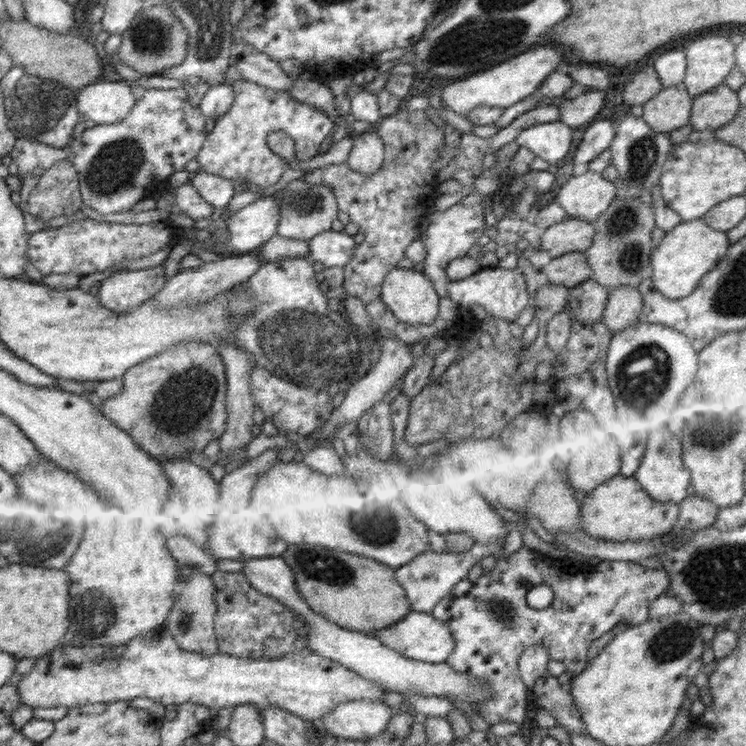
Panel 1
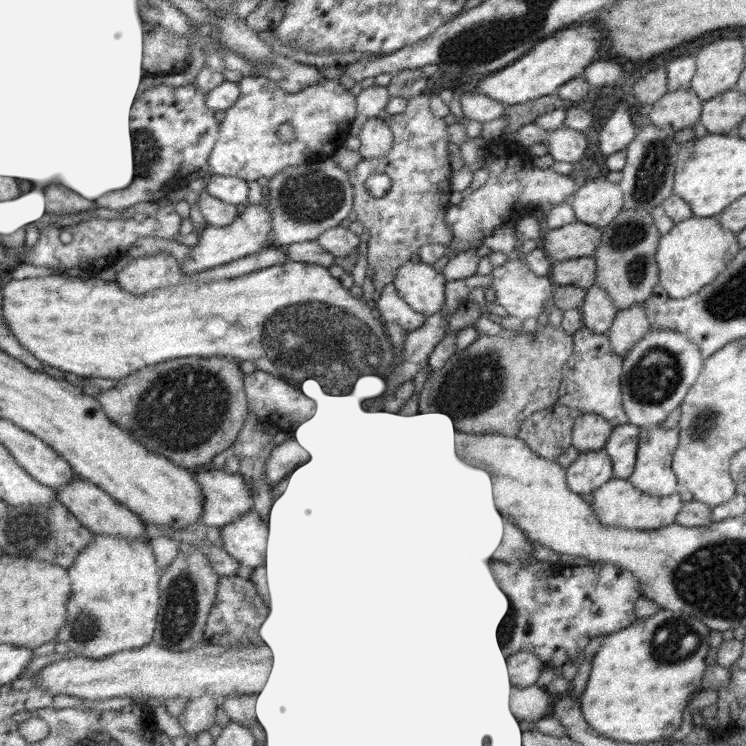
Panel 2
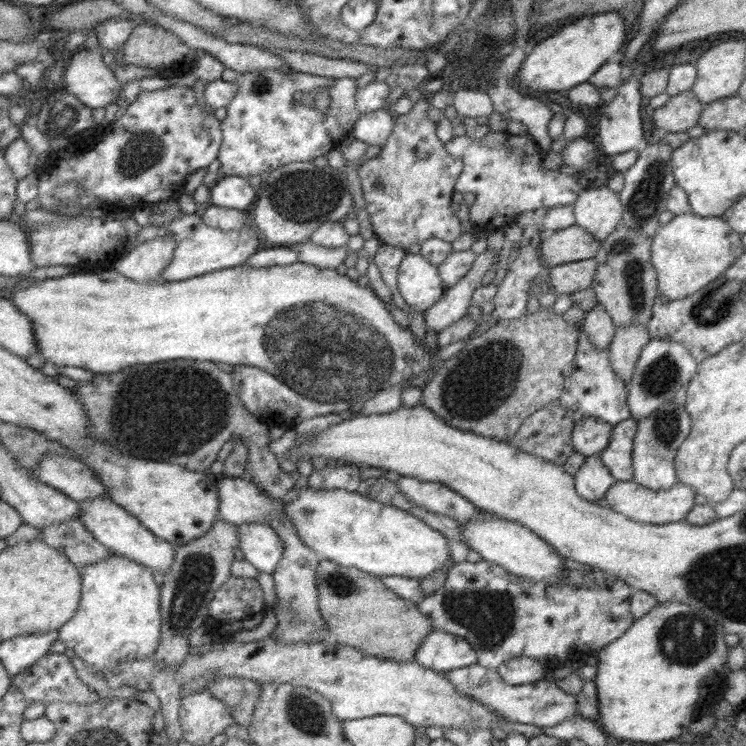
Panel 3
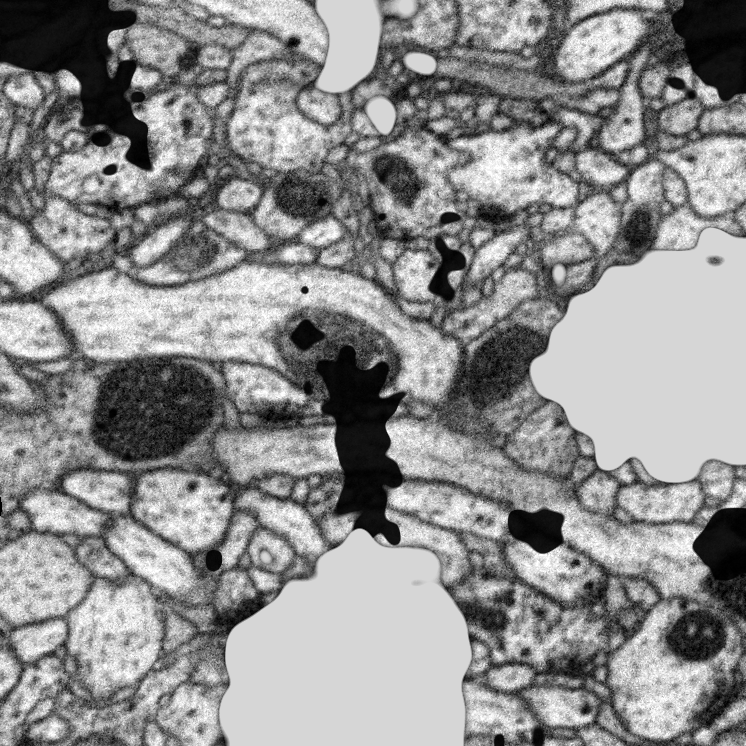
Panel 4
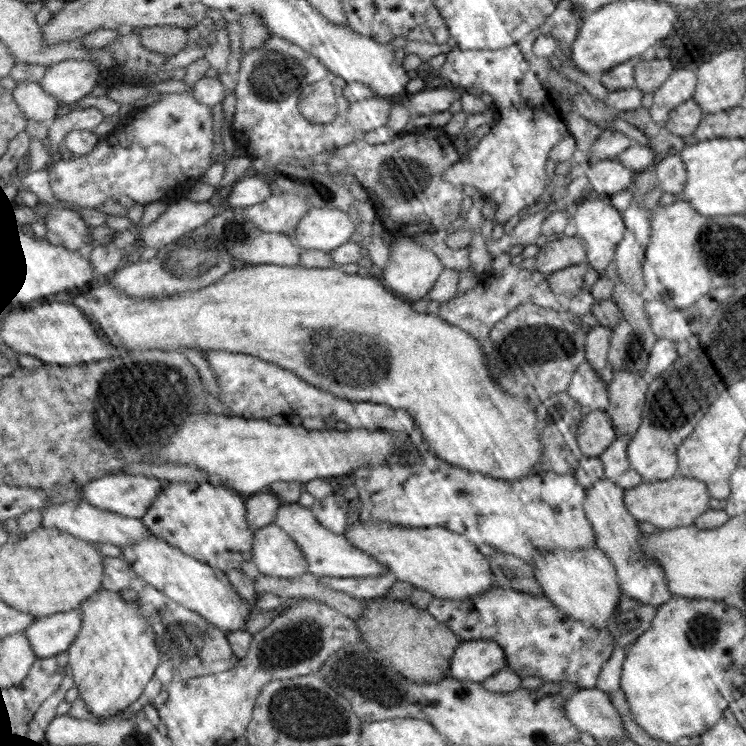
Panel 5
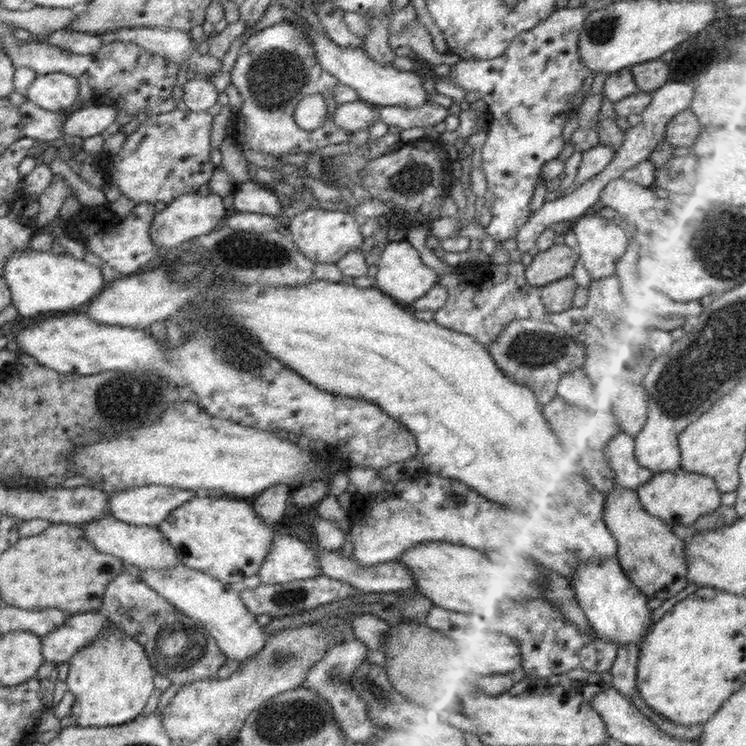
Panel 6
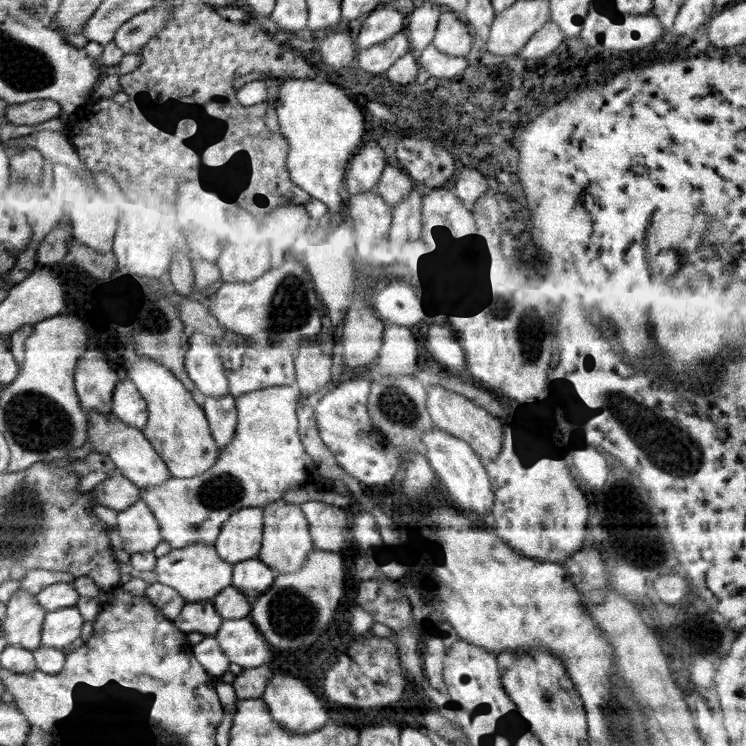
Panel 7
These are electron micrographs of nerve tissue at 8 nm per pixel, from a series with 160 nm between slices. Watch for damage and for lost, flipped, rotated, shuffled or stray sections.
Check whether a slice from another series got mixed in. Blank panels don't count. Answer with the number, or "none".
7

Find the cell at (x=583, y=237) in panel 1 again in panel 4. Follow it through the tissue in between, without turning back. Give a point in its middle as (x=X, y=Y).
(x=563, y=251)

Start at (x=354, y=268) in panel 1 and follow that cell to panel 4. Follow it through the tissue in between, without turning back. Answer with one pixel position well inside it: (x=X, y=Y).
(x=410, y=198)

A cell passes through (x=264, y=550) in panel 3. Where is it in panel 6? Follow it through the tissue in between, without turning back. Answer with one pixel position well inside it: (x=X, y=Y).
(x=288, y=561)

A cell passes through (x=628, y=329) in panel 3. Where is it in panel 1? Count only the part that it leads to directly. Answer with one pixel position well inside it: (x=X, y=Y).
(x=624, y=304)

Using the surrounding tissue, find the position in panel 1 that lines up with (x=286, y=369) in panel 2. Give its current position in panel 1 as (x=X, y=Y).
(x=276, y=370)

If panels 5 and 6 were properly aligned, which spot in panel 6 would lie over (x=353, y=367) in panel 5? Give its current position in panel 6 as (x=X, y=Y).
(x=349, y=375)

